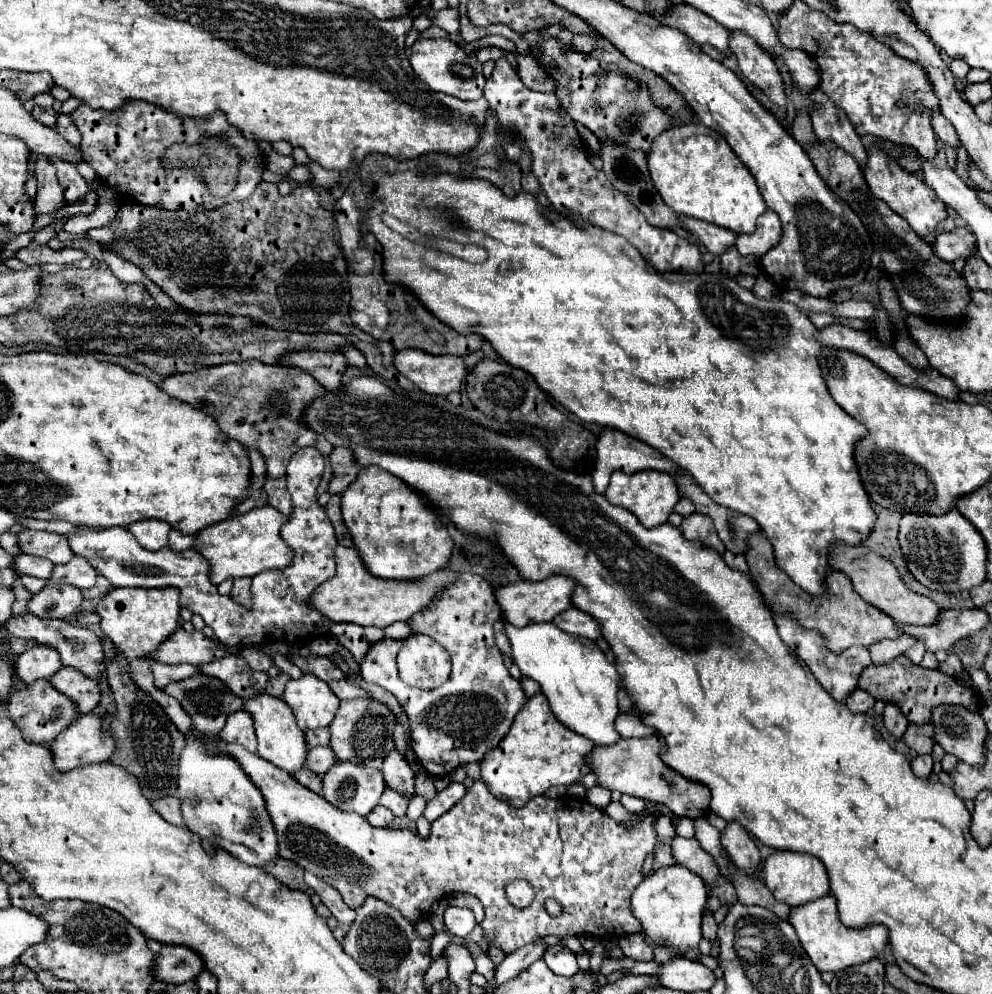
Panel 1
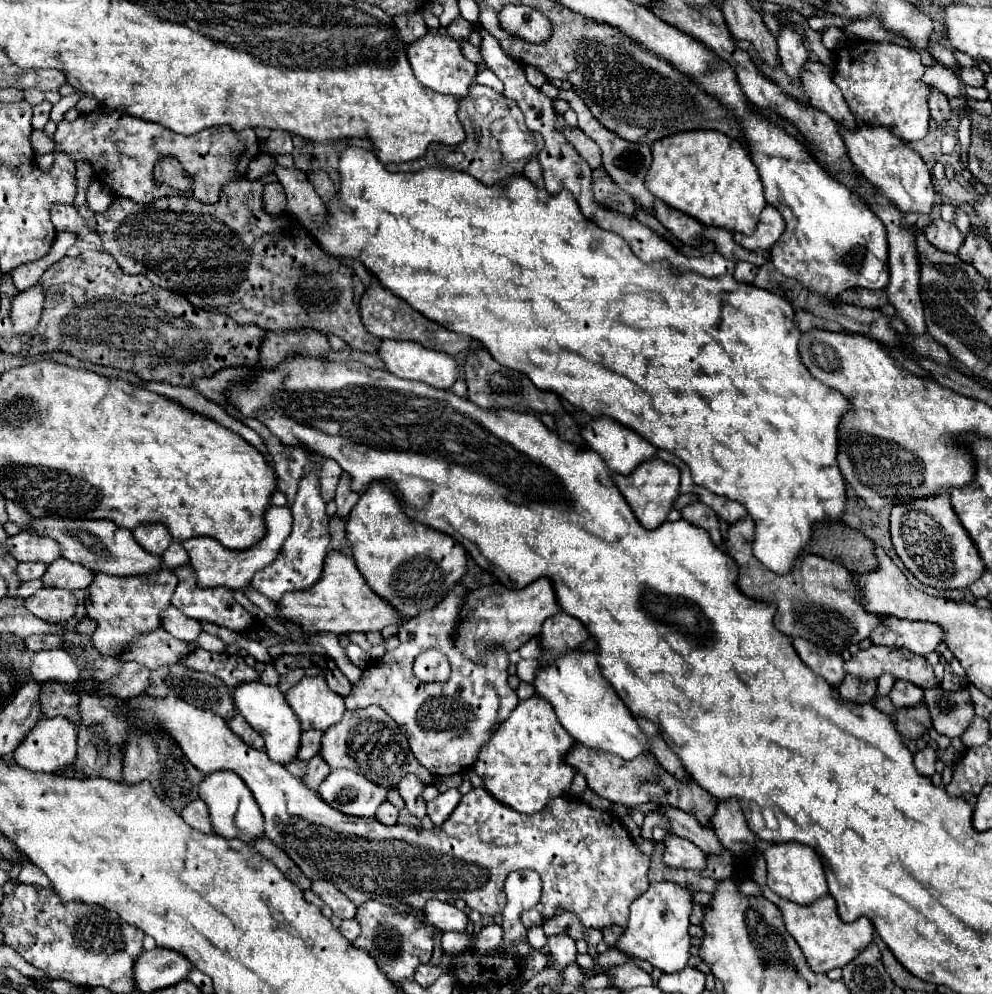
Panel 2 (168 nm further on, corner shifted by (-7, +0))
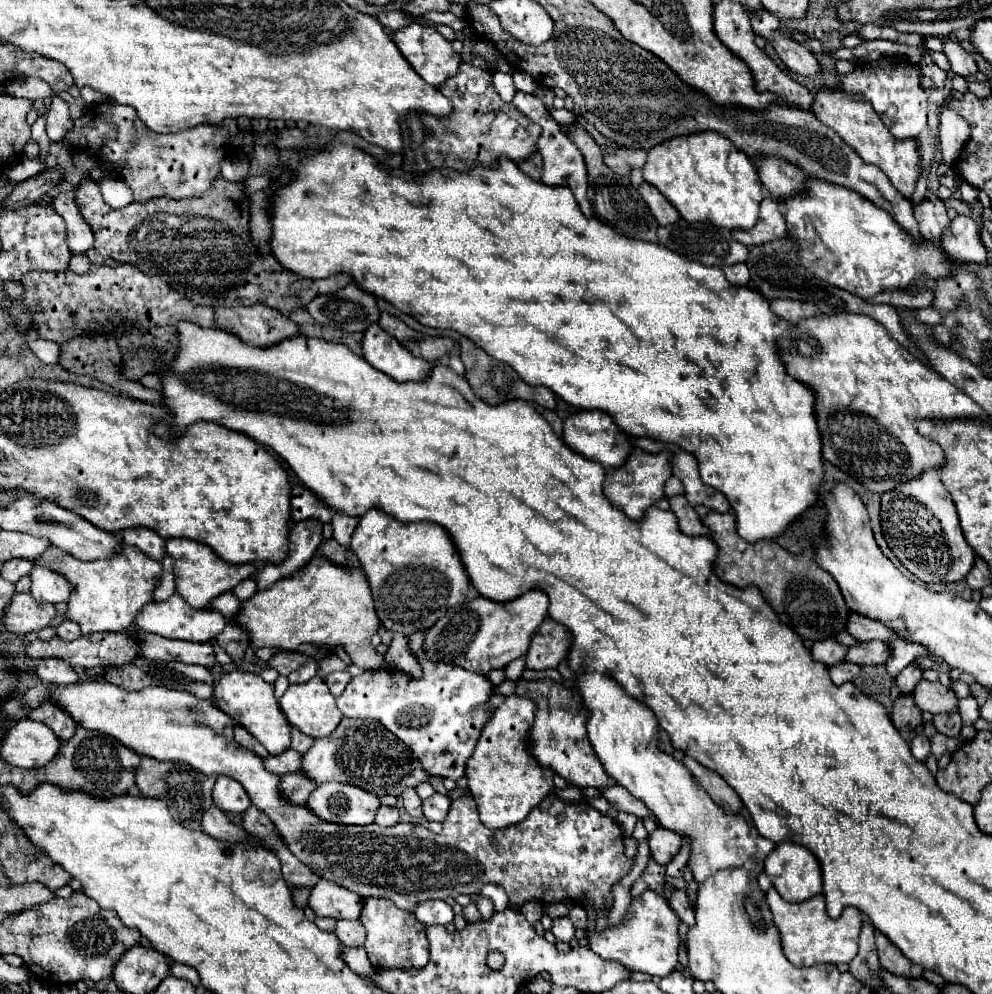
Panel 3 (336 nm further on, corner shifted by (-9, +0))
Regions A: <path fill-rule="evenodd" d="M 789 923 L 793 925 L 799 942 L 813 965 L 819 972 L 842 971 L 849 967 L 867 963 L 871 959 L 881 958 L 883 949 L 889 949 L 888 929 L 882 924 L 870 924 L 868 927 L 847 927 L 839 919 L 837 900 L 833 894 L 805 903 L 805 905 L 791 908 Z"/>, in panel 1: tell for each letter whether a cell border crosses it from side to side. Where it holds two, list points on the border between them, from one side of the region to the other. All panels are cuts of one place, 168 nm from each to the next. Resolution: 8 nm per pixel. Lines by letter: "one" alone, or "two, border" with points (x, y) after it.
A: one

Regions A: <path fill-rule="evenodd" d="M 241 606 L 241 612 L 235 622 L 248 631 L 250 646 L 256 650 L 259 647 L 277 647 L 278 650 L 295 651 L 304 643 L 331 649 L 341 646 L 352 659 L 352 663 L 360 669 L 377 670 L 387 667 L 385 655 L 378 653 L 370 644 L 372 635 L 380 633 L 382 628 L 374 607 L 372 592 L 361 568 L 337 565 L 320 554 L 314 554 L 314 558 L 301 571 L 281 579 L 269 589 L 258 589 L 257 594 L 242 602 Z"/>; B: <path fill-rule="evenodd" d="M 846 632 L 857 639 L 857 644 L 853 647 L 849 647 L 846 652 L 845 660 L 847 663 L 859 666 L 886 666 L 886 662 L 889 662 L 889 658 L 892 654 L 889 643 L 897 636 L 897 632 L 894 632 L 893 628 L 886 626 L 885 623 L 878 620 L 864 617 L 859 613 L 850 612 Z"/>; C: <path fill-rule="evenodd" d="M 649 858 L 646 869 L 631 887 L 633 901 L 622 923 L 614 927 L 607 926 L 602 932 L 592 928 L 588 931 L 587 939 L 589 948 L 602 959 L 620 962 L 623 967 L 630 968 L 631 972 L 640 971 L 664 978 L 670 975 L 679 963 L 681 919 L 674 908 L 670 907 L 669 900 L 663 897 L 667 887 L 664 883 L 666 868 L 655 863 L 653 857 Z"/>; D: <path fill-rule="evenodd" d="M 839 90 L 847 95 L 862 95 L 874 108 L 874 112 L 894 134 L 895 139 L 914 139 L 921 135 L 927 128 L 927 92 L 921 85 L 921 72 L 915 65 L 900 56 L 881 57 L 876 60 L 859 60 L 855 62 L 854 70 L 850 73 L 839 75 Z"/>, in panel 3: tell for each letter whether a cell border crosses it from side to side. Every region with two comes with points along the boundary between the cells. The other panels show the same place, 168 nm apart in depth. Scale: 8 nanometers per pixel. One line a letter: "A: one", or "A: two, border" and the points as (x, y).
A: one
B: two, border (857, 642), (878, 640), (888, 644)
C: two, border (662, 895), (651, 888), (647, 888), (633, 898)
D: one

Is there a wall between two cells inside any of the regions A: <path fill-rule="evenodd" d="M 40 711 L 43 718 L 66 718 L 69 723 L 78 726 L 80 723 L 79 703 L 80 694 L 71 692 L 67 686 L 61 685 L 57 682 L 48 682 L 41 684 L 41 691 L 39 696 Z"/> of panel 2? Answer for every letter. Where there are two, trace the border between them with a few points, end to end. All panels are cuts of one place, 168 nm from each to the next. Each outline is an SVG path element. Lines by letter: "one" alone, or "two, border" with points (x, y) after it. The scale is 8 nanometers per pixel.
A: one

